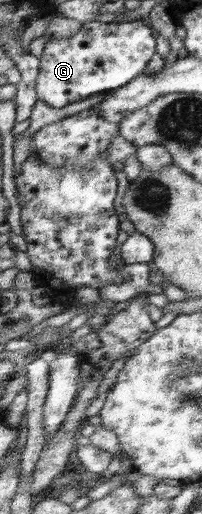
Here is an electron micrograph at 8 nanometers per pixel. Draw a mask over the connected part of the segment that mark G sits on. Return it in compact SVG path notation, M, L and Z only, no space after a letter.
M90 21L81 25L80 31L71 37L64 37L57 41L48 41L44 53L39 59L39 74L36 78L36 95L38 101L44 101L50 107L66 107L68 103L82 101L94 93L107 93L110 90L121 88L147 70L148 61L154 55L154 35L150 27L142 21L129 23L102 23Z

